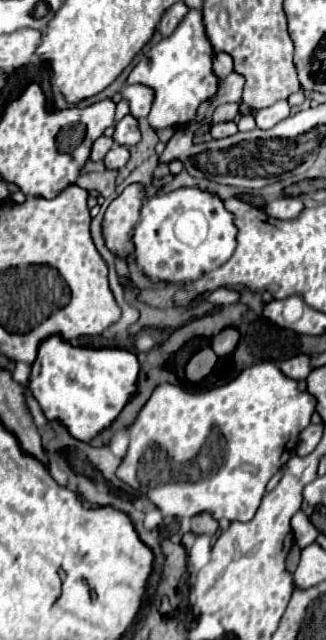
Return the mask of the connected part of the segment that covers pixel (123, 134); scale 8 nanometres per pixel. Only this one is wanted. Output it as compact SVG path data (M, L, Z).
M126 114L120 122L116 122L114 140L122 146L136 146L140 142L142 134L138 128L138 120L132 114Z

